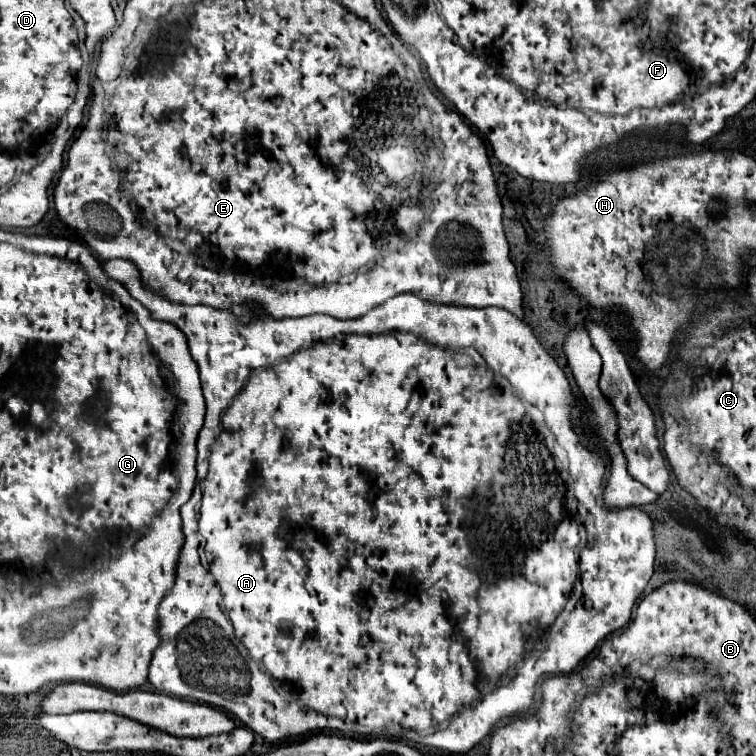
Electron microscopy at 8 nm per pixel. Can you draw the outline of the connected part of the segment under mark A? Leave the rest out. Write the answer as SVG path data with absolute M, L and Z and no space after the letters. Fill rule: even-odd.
M126 259L104 261L102 269L106 271L106 275L110 275L110 279L118 279L130 291L130 295L134 295L134 299L142 301L154 319L174 323L188 337L192 357L200 369L202 391L206 399L206 419L196 443L198 483L206 477L202 481L202 493L198 487L198 499L202 497L202 505L198 503L200 507L198 531L194 531L196 519L184 523L190 535L186 537L186 543L182 547L176 583L160 603L158 615L160 615L162 645L154 651L150 663L150 675L148 675L148 681L158 691L180 699L196 699L198 703L208 703L226 713L232 713L248 729L262 735L270 743L280 741L288 735L298 735L298 733L305 735L308 734L306 731L322 730L325 727L345 731L352 725L352 734L360 734L362 739L368 737L368 740L388 739L404 743L422 743L420 745L432 745L451 754L462 754L470 751L476 743L480 743L500 719L526 711L532 705L534 685L540 677L570 673L580 663L580 659L584 659L600 641L604 641L610 633L620 631L628 625L632 607L654 573L654 559L656 559L654 523L638 507L610 509L602 503L600 479L604 479L606 473L604 459L596 449L590 449L580 441L580 435L574 431L574 423L570 419L570 411L582 409L582 405L574 397L568 379L564 377L556 361L542 349L540 341L534 337L532 329L520 319L516 319L512 313L498 307L470 309L470 307L454 307L454 305L434 305L434 303L424 303L424 299L412 293L402 293L370 309L364 317L350 319L350 321L338 321L330 315L310 315L300 319L276 321L262 315L260 319L256 317L250 325L242 325L230 311L218 311L206 305L192 305L192 307L176 305L146 291L138 267ZM578 521L582 521L582 525L588 531L588 543L582 549L582 555L580 555ZM198 535L202 535L202 543L204 543L202 557L208 559L210 571L206 571L200 563ZM178 655L186 655L186 659L218 659L218 655L226 655L230 663L238 663L238 659L246 659L246 691L224 691L222 695L222 691L202 691L202 687L194 687L194 683L186 683L186 679L182 679L182 667L178 667Z

